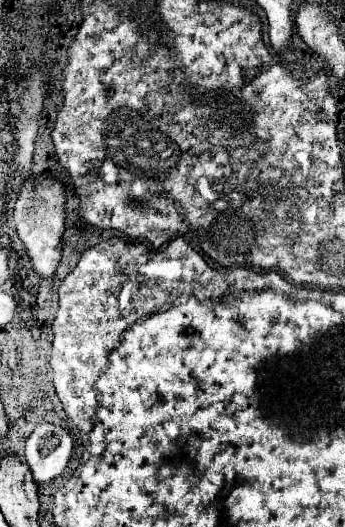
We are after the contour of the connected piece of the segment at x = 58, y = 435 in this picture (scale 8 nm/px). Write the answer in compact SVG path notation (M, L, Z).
M39 424L25 442L25 460L31 466L33 482L43 484L59 476L73 450L73 440L69 432L61 426Z

